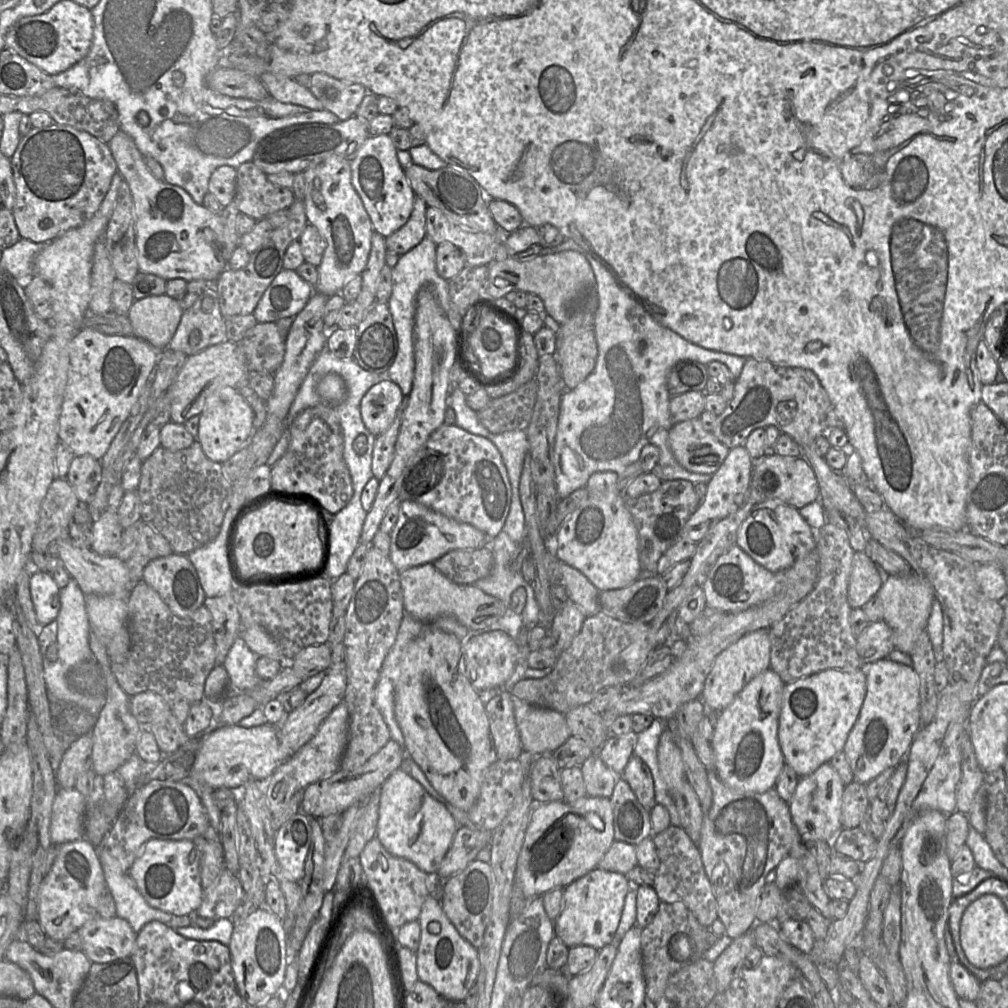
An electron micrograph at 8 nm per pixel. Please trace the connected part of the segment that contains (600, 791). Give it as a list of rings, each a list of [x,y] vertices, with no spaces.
[[[594,752],[580,766],[586,793],[591,797],[612,796],[616,781],[622,775],[615,774]]]

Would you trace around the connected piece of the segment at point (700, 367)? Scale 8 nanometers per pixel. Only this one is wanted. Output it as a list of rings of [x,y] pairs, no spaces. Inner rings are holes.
[[[681,360],[667,374],[670,397],[689,391],[704,391],[709,378],[707,366],[693,360]]]

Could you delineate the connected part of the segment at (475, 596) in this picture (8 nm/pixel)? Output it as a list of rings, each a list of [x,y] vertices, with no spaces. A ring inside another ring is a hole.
[[[433,563],[408,568],[400,572],[405,612],[423,622],[432,622],[439,617],[451,617],[468,630],[478,630],[496,623],[507,611],[503,601],[474,585],[452,582]]]

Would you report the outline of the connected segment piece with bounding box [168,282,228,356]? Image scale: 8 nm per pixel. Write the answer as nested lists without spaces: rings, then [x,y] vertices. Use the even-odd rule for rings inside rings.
[[[216,282],[207,283],[206,289],[196,302],[184,310],[168,347],[190,356],[209,346],[226,341],[228,339],[225,319],[220,310]],[[195,329],[200,331],[201,340],[196,346],[190,346],[189,336]]]

